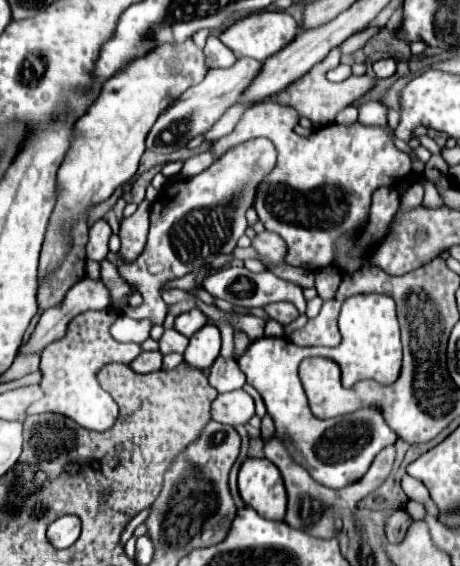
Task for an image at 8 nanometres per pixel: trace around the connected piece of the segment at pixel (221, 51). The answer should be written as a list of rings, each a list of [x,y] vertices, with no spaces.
[[[216,35],[208,37],[204,47],[204,57],[208,67],[230,67],[236,61],[236,55]]]

